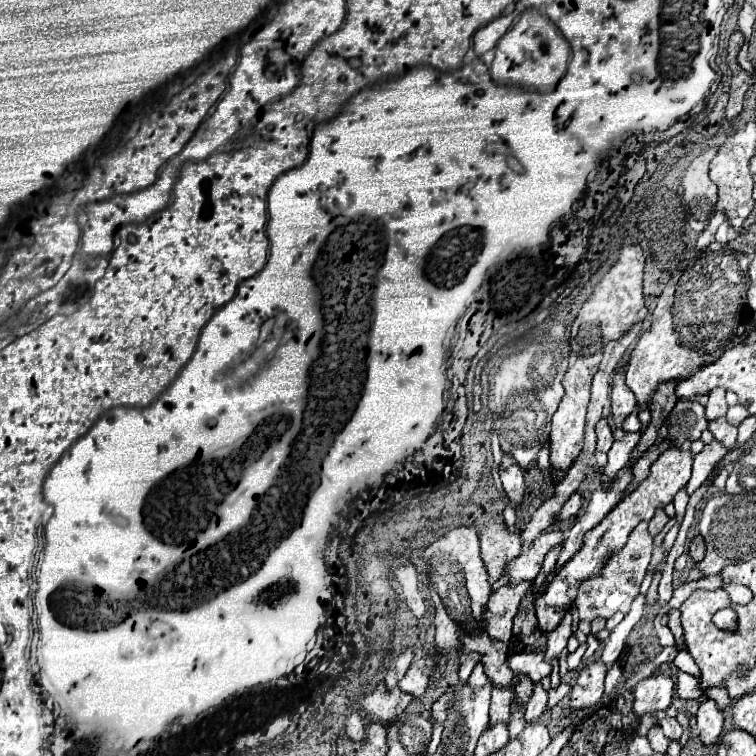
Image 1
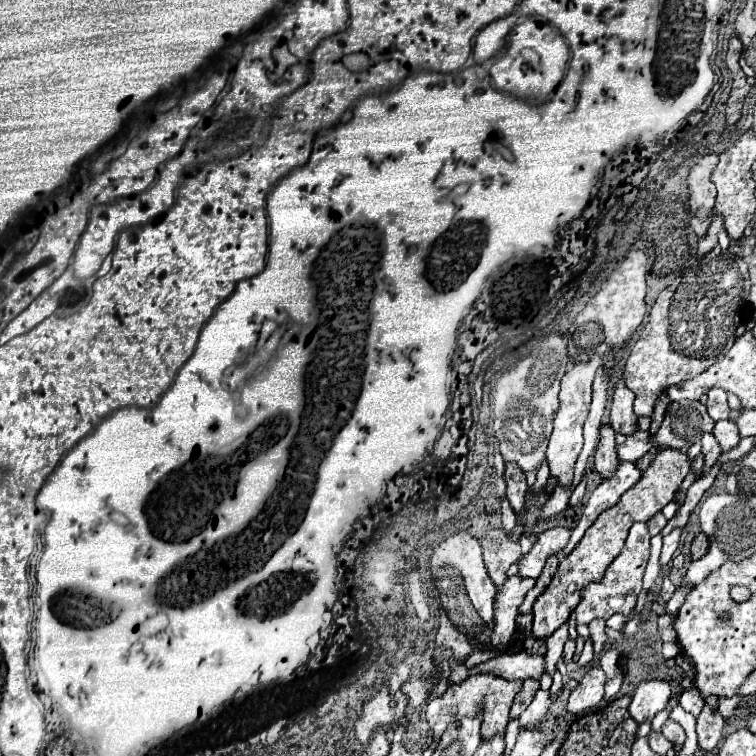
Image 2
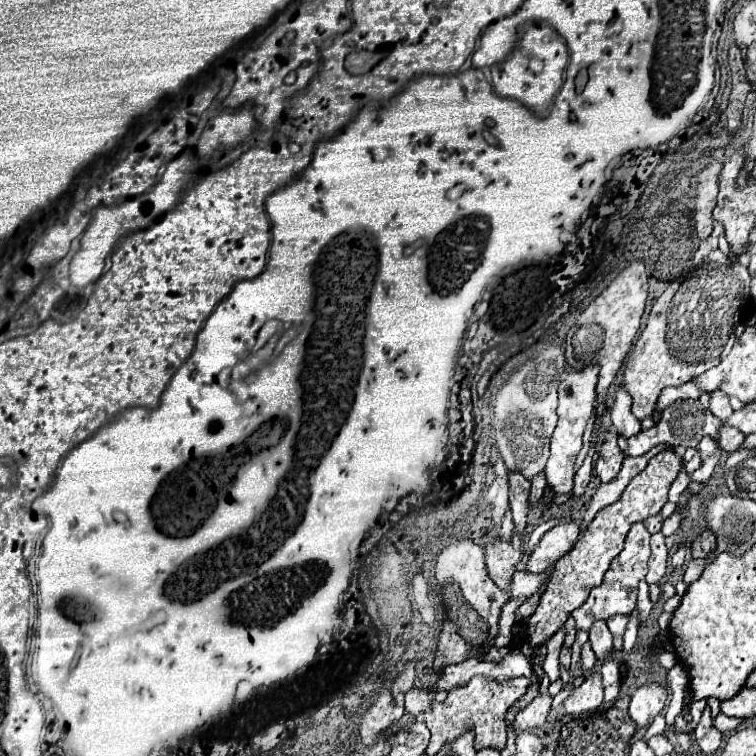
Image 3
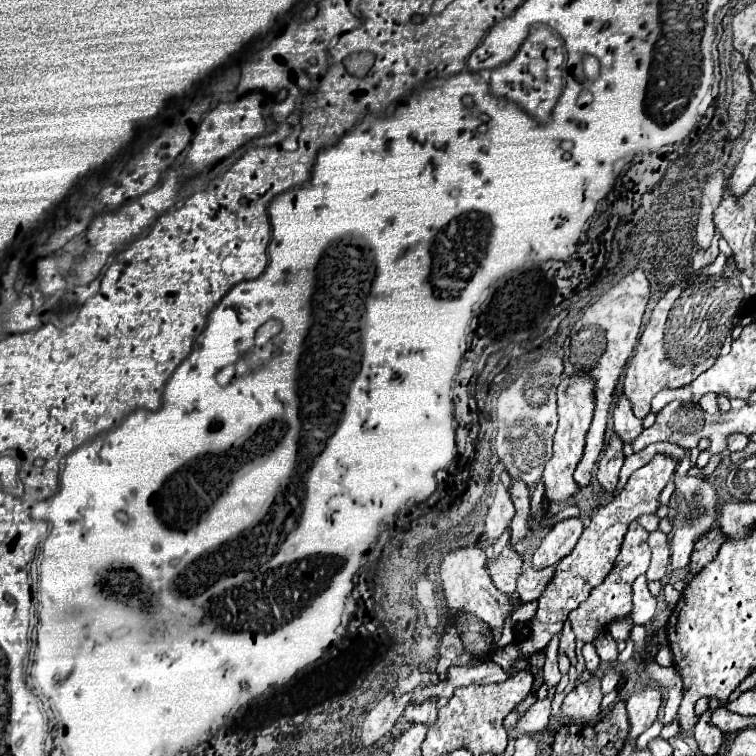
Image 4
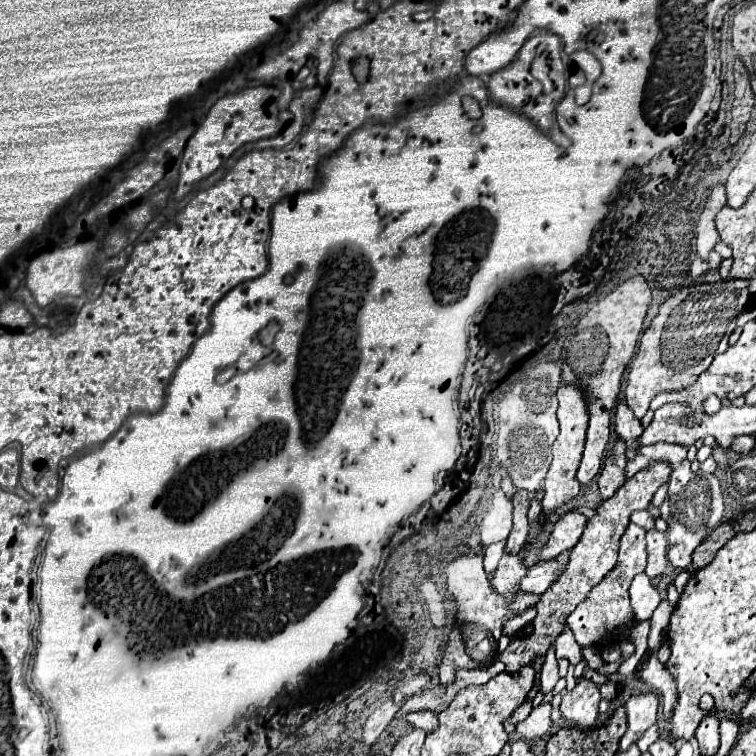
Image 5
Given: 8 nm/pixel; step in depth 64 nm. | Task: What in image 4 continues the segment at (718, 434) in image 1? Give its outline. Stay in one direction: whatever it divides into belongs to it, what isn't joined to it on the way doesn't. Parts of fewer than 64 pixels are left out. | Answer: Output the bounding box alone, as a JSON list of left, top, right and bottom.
[728,434,748,452]

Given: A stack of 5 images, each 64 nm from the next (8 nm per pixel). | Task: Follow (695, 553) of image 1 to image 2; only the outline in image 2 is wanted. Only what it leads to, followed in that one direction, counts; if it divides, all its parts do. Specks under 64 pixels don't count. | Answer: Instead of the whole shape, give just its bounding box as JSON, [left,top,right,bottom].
[690,534,708,560]

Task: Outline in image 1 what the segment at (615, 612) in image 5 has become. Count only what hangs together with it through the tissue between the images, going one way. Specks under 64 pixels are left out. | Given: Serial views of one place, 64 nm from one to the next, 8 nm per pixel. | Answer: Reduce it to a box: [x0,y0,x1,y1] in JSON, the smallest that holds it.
[576,524,652,620]

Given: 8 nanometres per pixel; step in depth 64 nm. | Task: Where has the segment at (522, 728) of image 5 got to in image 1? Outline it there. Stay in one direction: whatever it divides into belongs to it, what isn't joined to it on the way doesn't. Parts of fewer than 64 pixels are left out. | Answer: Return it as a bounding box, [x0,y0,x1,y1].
[526,684,548,722]

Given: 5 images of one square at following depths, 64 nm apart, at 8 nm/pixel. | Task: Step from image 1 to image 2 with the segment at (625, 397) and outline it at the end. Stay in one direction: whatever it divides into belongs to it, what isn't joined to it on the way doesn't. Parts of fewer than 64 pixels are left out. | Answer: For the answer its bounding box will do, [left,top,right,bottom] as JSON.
[610,380,636,434]

